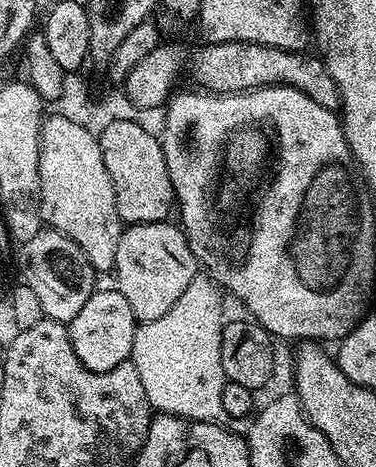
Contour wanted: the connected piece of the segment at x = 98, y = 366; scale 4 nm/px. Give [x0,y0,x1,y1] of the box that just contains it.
[68,287,139,373]

